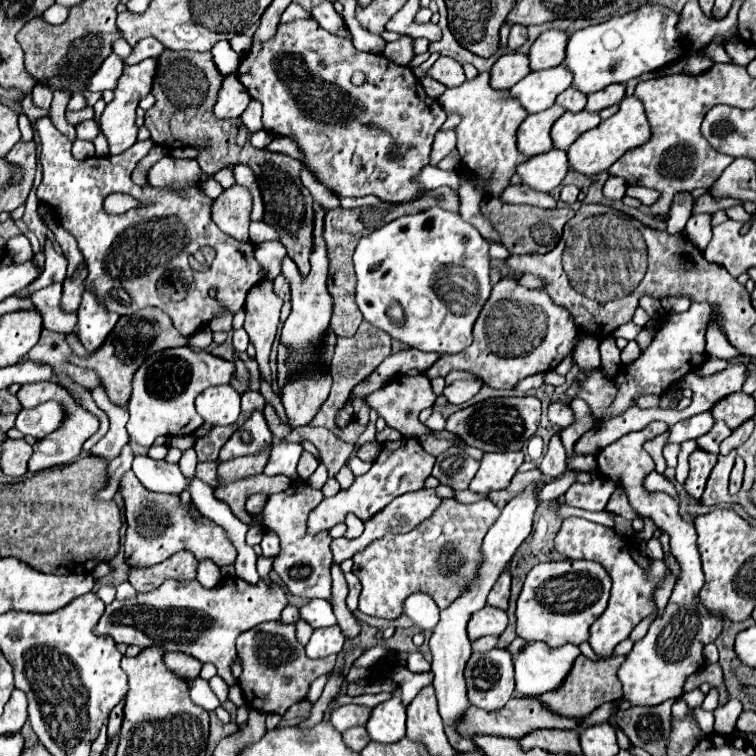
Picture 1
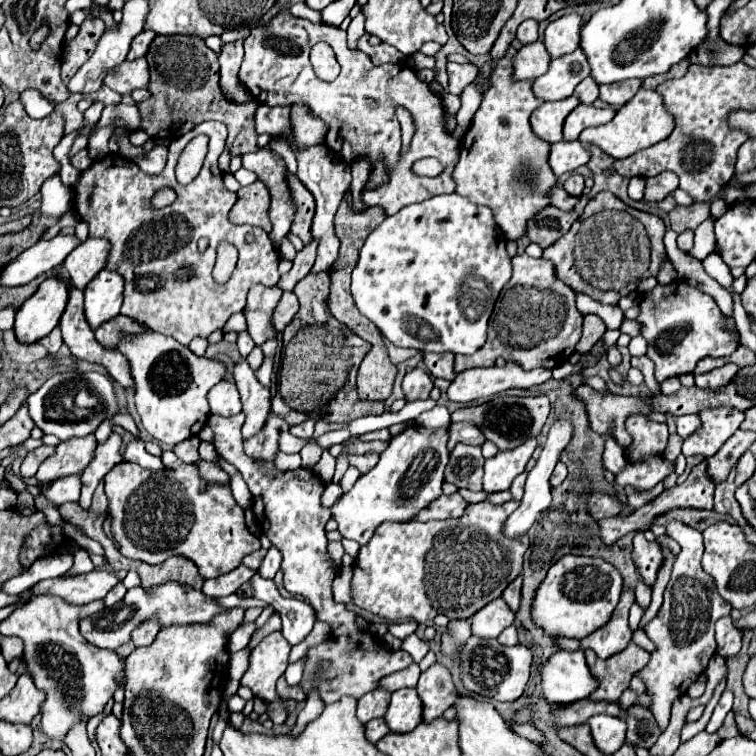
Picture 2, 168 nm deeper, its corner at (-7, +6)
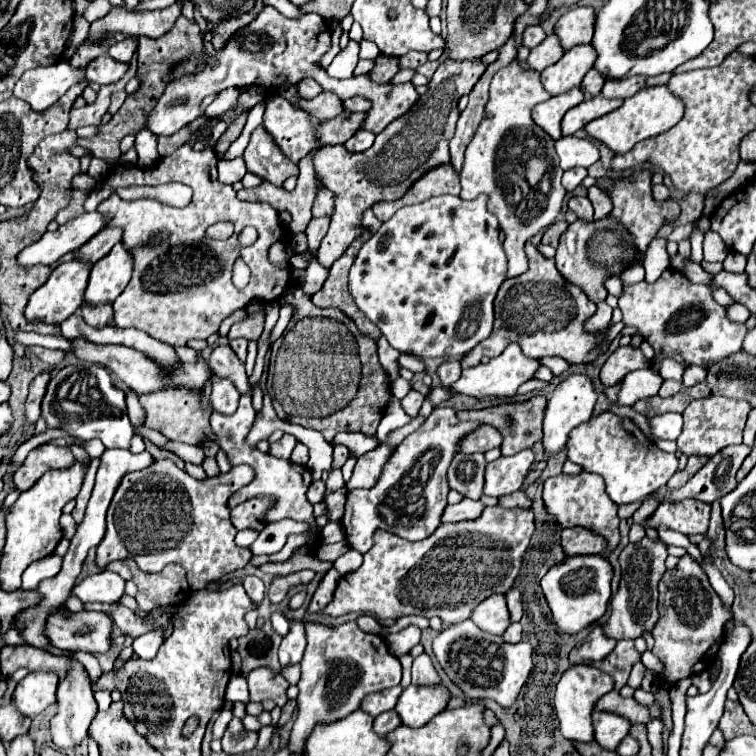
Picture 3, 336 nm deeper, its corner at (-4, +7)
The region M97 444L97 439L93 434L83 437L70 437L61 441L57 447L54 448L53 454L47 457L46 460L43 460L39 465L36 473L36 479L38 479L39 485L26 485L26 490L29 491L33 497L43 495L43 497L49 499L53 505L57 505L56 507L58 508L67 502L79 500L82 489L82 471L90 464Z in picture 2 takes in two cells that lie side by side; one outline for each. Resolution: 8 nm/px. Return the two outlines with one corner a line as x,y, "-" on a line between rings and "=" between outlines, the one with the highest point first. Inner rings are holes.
95,435
70,437
54,448
53,454
38,467
36,479
40,486
48,486
65,476
80,473
90,464
97,448
=
82,472
74,473
72,476
65,476
55,480
48,486
26,485
26,490
33,497
43,495
43,497
49,499
53,505
57,505
56,507
59,508
59,506
67,502
79,500
82,489
81,475

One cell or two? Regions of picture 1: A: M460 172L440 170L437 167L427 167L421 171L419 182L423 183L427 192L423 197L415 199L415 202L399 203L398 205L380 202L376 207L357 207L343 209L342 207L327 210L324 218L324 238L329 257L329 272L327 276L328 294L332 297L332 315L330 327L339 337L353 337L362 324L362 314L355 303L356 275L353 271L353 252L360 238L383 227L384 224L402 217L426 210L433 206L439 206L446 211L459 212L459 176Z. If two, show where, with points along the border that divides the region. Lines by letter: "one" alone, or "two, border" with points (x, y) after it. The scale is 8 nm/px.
A: two, border (427, 190), (445, 185), (458, 194)

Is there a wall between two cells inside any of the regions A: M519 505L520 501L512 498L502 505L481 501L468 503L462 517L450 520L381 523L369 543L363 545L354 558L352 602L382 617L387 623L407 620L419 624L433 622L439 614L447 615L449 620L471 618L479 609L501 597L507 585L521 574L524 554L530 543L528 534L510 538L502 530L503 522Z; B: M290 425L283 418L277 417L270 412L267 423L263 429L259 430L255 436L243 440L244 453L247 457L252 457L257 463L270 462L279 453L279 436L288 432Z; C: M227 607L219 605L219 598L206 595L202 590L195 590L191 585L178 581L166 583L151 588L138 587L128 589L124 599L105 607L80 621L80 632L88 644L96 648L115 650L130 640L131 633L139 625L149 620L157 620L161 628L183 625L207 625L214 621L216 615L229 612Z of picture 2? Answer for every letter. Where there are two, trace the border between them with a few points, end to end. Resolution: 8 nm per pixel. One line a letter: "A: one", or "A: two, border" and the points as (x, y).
A: one
B: one
C: one

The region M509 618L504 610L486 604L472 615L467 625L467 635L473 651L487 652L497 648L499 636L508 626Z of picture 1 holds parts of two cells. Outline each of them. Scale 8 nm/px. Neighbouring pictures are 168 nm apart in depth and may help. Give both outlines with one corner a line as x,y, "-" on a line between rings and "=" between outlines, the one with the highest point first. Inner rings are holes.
486,604
484,608
472,615
467,625
470,642
486,636
499,637
508,626
509,618
504,610
=
486,636
476,641
471,642
471,649
473,651
487,652
491,651
491,649
497,648
497,644
499,642
499,637
495,636

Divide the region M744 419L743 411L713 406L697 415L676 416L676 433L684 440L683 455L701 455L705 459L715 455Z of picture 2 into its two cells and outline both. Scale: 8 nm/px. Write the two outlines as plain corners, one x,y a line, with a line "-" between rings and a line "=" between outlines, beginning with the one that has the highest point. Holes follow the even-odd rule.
710,406
698,415
702,426
684,439
682,453
685,457
701,455
706,459
715,455
745,419
743,411
725,407
=
697,414
690,415
682,415
676,416
676,426
677,426
677,434
681,437
682,440
692,435
692,433
696,433
700,426
702,426
702,421

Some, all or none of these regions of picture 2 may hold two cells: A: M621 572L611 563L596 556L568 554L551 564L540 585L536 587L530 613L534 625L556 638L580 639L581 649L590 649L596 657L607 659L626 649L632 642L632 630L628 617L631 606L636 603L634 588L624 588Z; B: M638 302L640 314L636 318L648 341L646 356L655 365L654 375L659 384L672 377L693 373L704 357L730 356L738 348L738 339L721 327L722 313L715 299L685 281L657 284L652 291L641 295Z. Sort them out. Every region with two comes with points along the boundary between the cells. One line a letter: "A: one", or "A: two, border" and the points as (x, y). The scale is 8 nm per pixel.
A: two, border (624, 588), (619, 596), (618, 603), (606, 622), (581, 640)
B: one

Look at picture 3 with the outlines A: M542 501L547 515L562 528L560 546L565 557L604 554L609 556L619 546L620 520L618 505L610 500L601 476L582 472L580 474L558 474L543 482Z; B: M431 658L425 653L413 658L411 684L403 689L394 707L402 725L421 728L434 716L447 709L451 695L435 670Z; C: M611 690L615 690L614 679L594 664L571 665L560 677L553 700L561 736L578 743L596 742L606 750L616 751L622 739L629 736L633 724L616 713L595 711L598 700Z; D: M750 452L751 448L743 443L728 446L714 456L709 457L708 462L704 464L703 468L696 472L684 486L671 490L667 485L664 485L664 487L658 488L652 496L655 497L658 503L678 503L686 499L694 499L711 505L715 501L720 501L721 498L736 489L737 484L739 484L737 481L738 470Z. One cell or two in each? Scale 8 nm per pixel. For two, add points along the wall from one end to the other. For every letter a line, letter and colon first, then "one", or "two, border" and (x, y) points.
A: two, border (562, 529), (575, 526), (590, 529), (604, 539), (604, 553)
B: two, border (411, 683), (417, 685), (440, 684)
C: two, border (594, 710), (591, 714), (591, 720), (595, 741)
D: one

